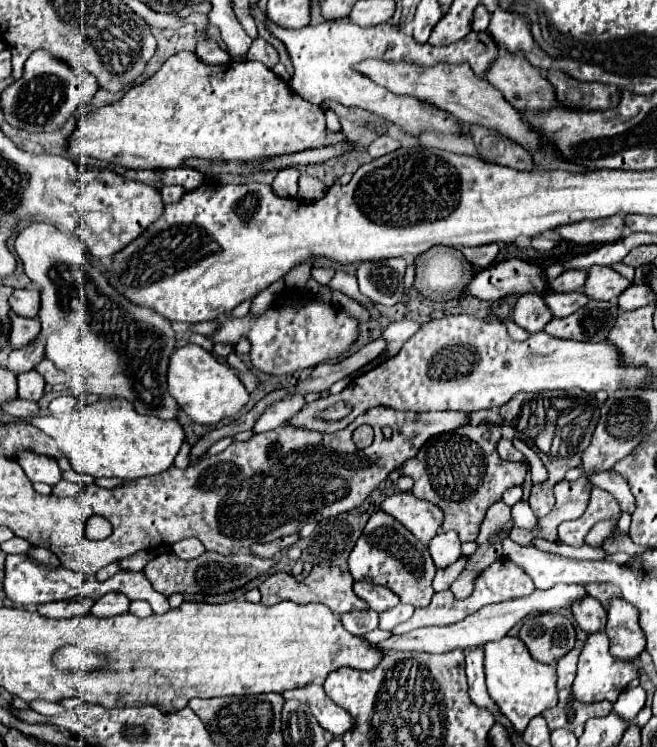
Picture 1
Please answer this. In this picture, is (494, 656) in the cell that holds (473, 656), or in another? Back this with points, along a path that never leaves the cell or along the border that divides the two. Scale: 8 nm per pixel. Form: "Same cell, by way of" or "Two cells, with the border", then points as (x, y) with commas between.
Two cells, with the border (484, 646), (484, 672), (486, 677), (487, 693), (488, 696), (491, 697), (493, 701), (495, 701), (496, 706), (499, 708), (499, 712)

